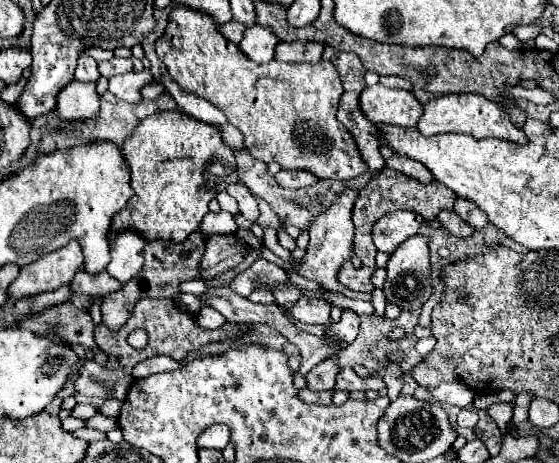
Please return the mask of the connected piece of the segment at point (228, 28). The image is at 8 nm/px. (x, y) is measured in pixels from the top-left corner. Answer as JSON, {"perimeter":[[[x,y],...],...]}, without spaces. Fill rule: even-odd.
{"perimeter":[[[231,20],[231,22],[227,22],[227,24],[219,24],[219,32],[221,32],[227,40],[231,40],[231,42],[235,42],[235,44],[241,42],[245,30],[247,30],[247,26],[241,24],[241,22],[237,22],[237,20]]]}

